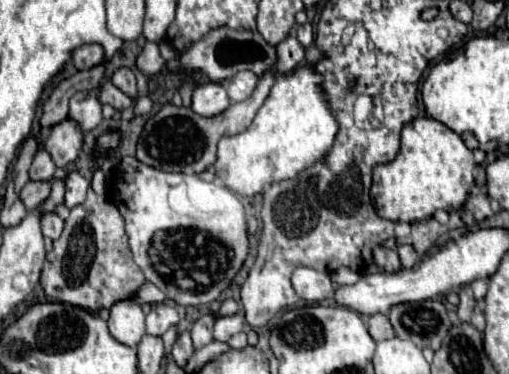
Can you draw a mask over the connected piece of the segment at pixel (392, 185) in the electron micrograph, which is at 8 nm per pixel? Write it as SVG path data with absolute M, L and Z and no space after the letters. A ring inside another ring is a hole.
M417 117L401 131L401 151L395 161L373 169L371 199L377 213L389 221L429 219L437 209L457 211L463 207L473 185L473 151L463 139L431 117Z

